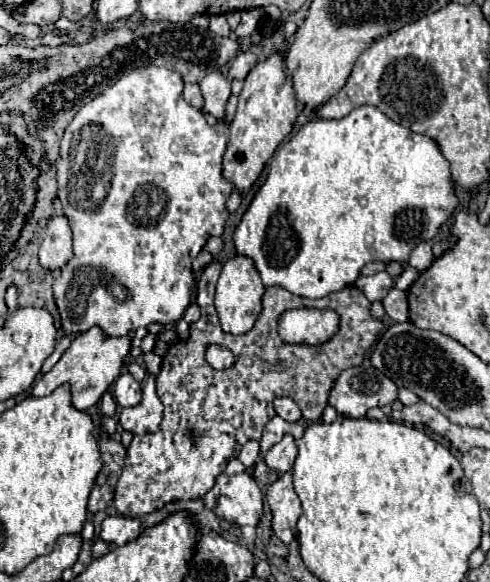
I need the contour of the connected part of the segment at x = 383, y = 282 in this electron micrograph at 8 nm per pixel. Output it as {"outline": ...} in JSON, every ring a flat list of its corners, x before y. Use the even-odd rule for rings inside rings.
{"outline":[[377,272,375,276,359,276,355,286,365,294,369,302,377,302,385,298,385,292,393,286,393,280,387,272]]}

